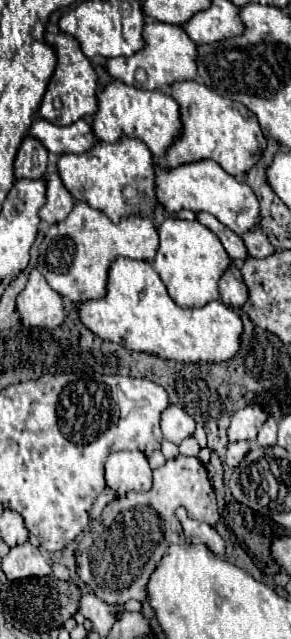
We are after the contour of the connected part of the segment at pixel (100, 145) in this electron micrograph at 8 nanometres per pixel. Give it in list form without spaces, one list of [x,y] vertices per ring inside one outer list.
[[[122,136],[116,142],[102,142],[98,140],[88,152],[84,154],[64,154],[58,158],[58,174],[66,186],[66,190],[76,198],[88,202],[92,208],[104,212],[112,222],[118,222],[122,216],[132,212],[142,212],[146,208],[154,210],[154,198],[146,202],[128,202],[124,198],[124,188],[132,186],[142,196],[154,196],[154,170],[152,170],[152,154],[144,146],[144,142]]]

